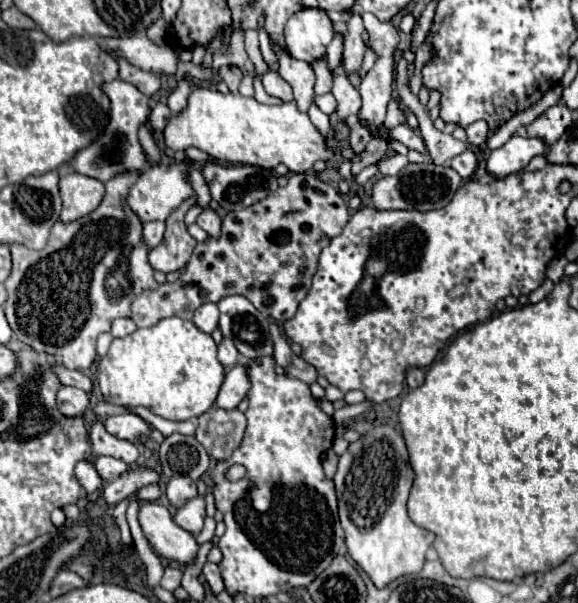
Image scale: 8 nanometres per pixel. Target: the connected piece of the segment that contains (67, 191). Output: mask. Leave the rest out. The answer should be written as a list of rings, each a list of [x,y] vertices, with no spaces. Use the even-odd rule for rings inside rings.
[[[68,173],[60,177],[60,197],[60,221],[70,223],[92,213],[100,205],[104,197],[104,183],[92,177],[84,177],[80,173]]]

